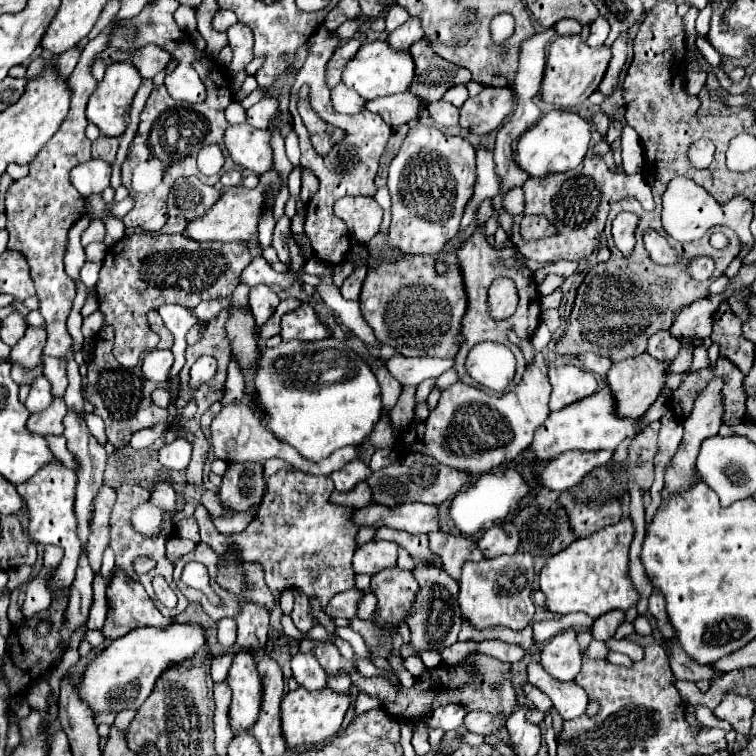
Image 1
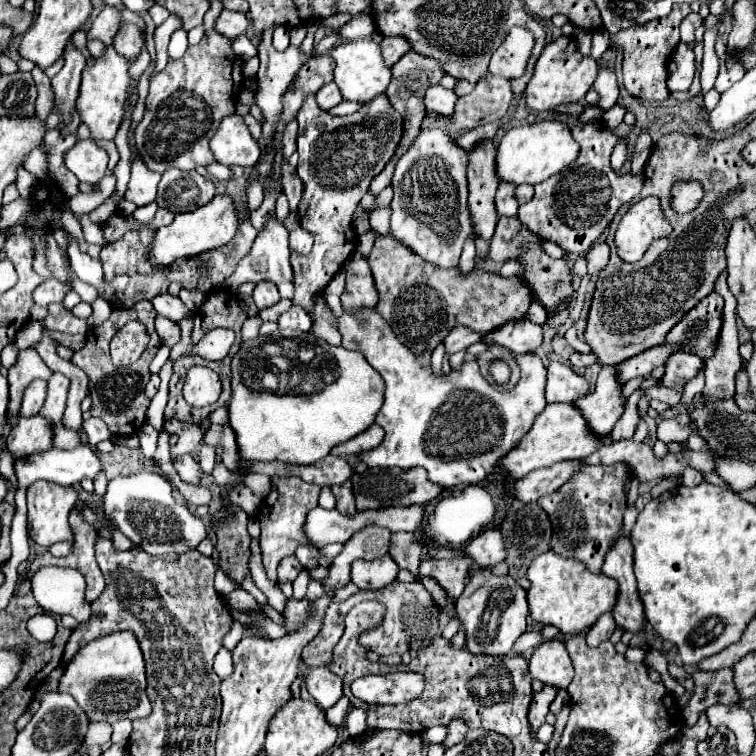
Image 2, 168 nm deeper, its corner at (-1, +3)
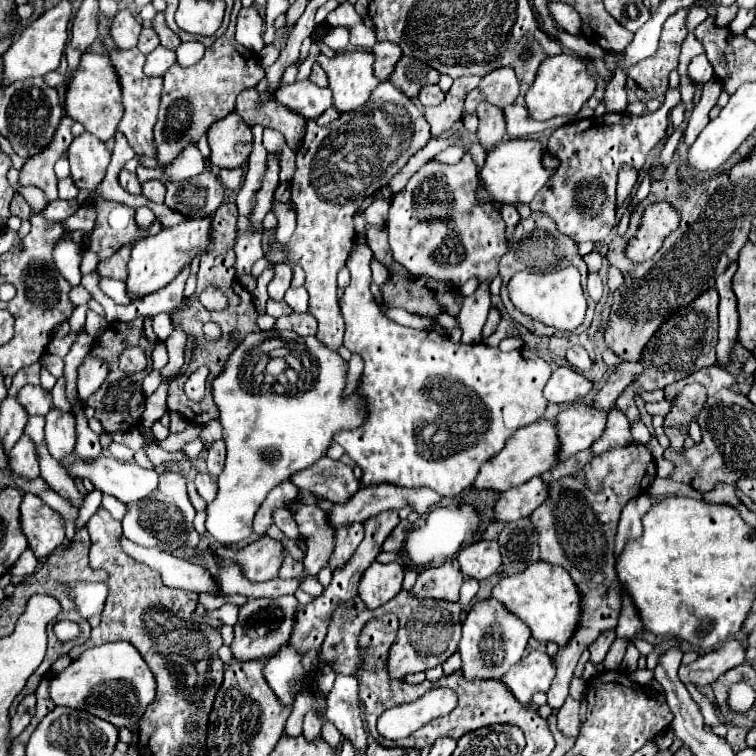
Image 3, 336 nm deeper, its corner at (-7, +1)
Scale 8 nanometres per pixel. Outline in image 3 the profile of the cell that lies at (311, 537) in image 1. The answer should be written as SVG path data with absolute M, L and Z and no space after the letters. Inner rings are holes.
M262 537L244 549L228 549L222 545L210 545L210 551L220 559L234 561L248 581L268 581L278 577L282 563L282 545L272 537Z

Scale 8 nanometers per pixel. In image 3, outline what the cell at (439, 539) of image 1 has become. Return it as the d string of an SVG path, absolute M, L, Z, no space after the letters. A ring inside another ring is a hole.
M444 563L418 573L418 579L410 589L410 593L416 599L458 601L458 591L462 583L464 583L464 577L460 569L454 563Z

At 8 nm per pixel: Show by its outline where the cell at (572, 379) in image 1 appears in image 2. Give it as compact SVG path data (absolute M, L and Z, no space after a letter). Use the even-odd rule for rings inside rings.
M552 361L548 365L548 383L546 383L546 399L548 403L574 403L574 399L580 399L588 395L590 383L576 375L568 365Z

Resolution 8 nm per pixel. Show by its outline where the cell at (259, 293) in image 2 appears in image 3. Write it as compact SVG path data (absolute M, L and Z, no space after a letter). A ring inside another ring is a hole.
M274 265L274 277L268 285L268 295L272 299L282 299L286 289L290 287L290 281L292 281L292 267L290 265Z

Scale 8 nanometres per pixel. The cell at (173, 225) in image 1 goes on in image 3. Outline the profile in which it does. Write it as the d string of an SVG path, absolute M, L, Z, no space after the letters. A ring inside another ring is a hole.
M98 197L96 207L96 225L90 233L90 251L98 255L100 261L112 257L122 245L132 243L140 237L140 231L134 223L135 210L116 201L104 201Z

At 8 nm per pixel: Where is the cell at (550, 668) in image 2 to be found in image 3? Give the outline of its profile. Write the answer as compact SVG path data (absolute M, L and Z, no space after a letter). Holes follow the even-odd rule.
M530 651L530 655L526 655L518 665L510 667L510 671L500 677L500 681L520 703L528 703L534 693L550 689L554 673L556 671L550 655Z

